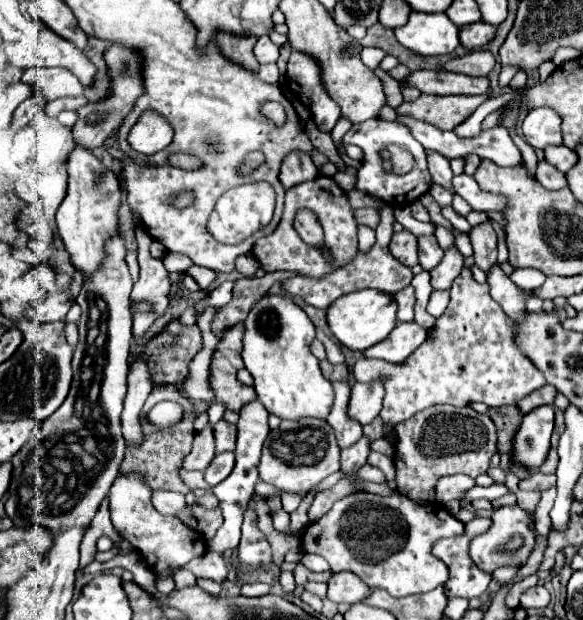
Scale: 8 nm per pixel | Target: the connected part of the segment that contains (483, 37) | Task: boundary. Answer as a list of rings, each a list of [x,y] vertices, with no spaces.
[[[476,22],[476,24],[468,24],[468,26],[460,28],[462,46],[466,46],[468,50],[484,48],[494,36],[496,36],[496,28],[486,22]]]

